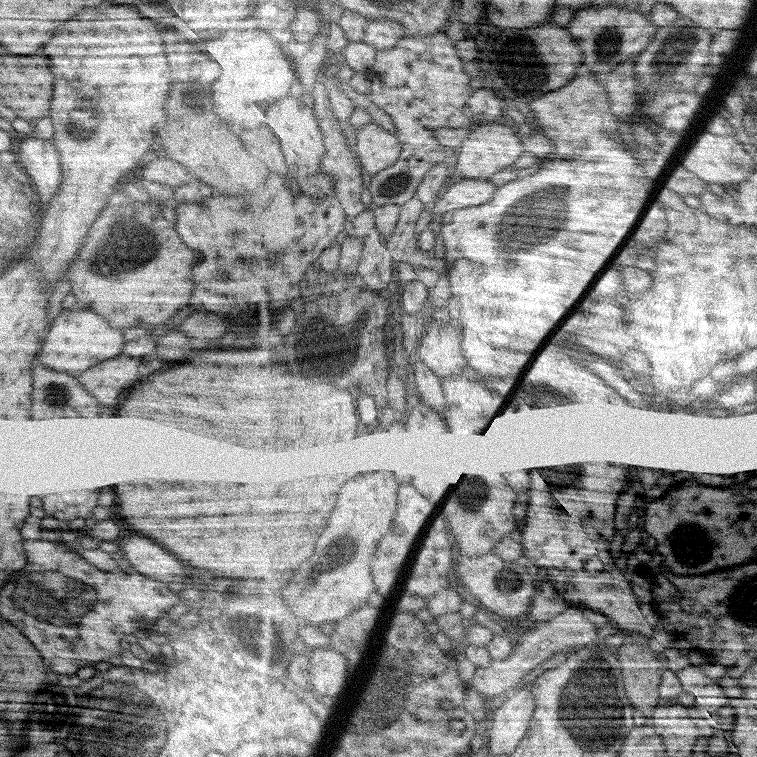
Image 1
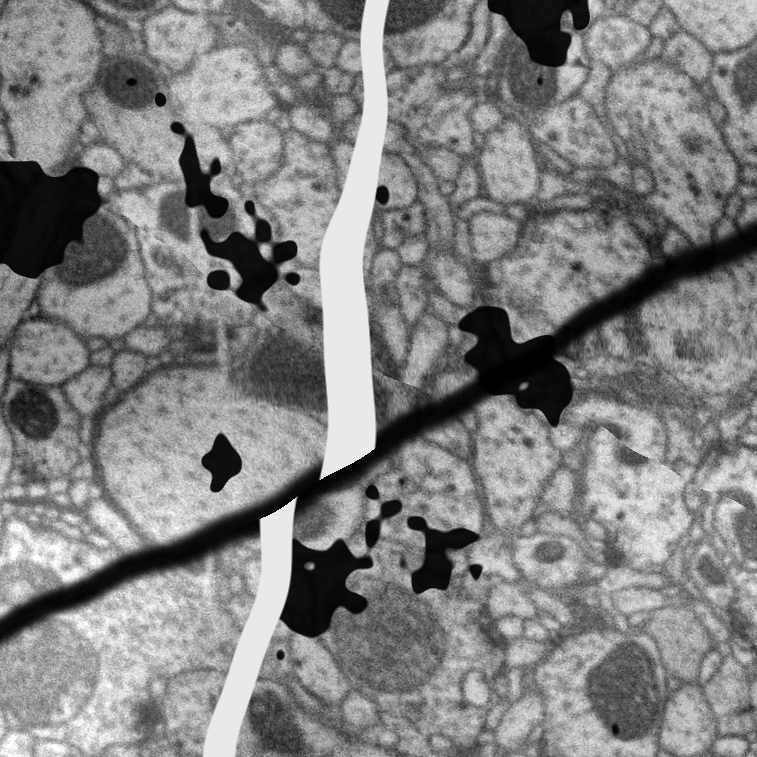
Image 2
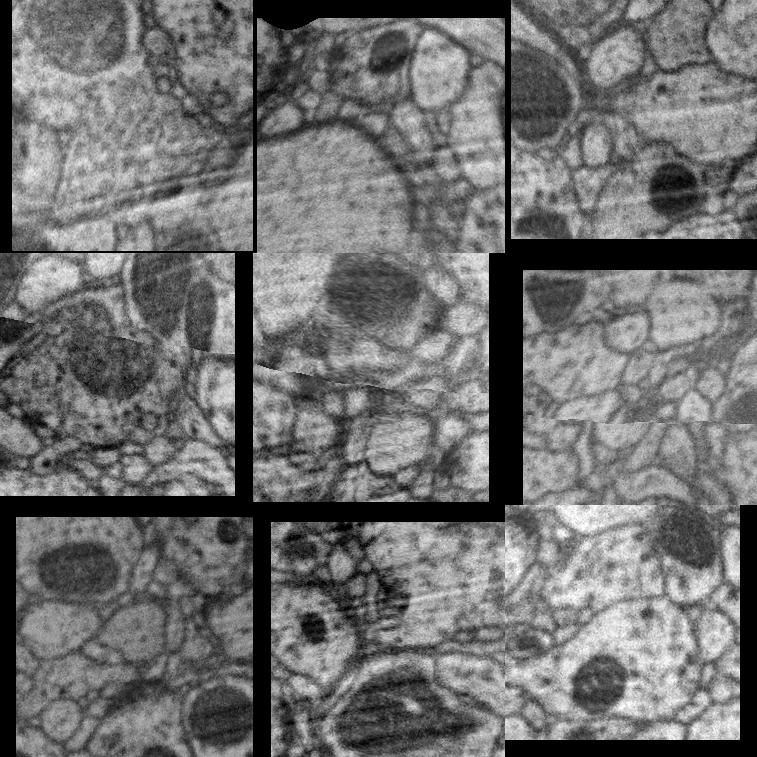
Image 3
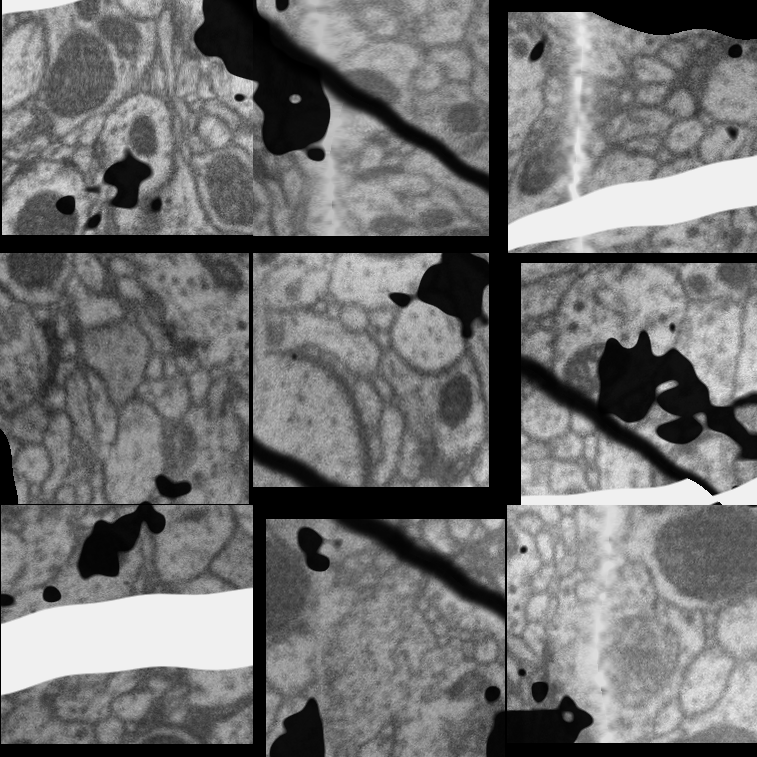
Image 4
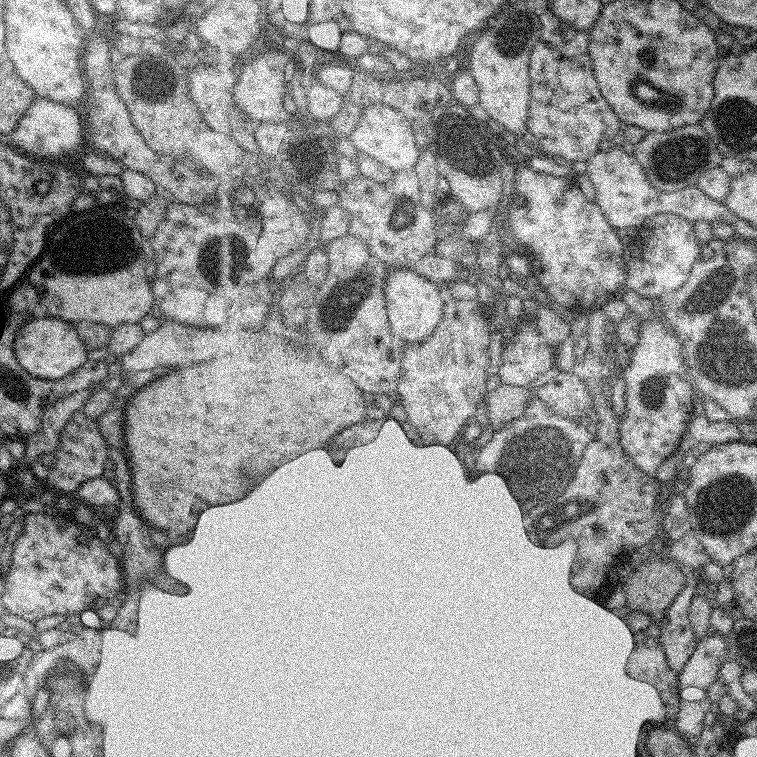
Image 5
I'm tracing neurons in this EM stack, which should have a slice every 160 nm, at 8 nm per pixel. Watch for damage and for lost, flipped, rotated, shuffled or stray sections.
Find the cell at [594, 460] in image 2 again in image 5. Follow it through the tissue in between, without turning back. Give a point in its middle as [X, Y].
[660, 404]

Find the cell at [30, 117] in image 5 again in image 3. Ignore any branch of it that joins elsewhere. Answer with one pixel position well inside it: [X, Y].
[616, 55]

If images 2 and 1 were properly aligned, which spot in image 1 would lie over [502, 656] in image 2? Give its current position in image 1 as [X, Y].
[475, 686]

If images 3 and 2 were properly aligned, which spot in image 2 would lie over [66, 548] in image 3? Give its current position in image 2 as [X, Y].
[602, 714]

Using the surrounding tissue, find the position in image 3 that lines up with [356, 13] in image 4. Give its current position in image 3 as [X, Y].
[533, 401]

